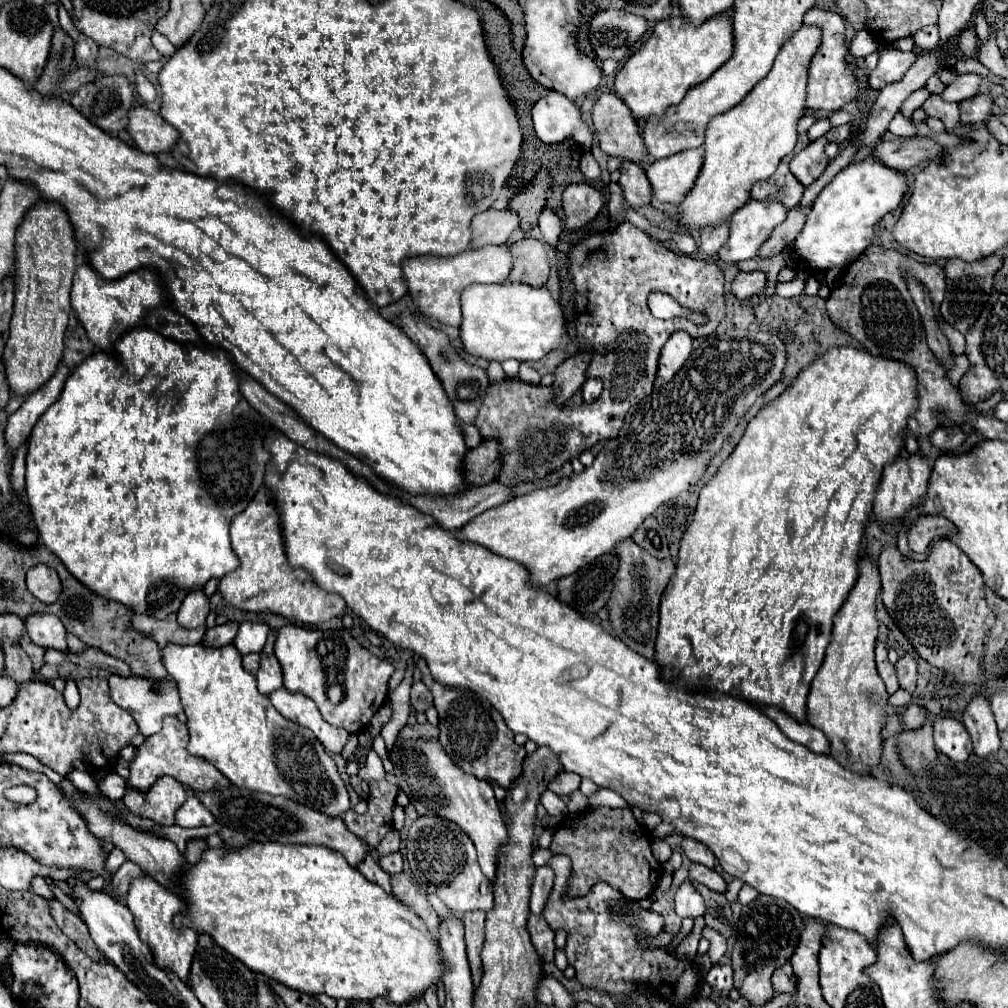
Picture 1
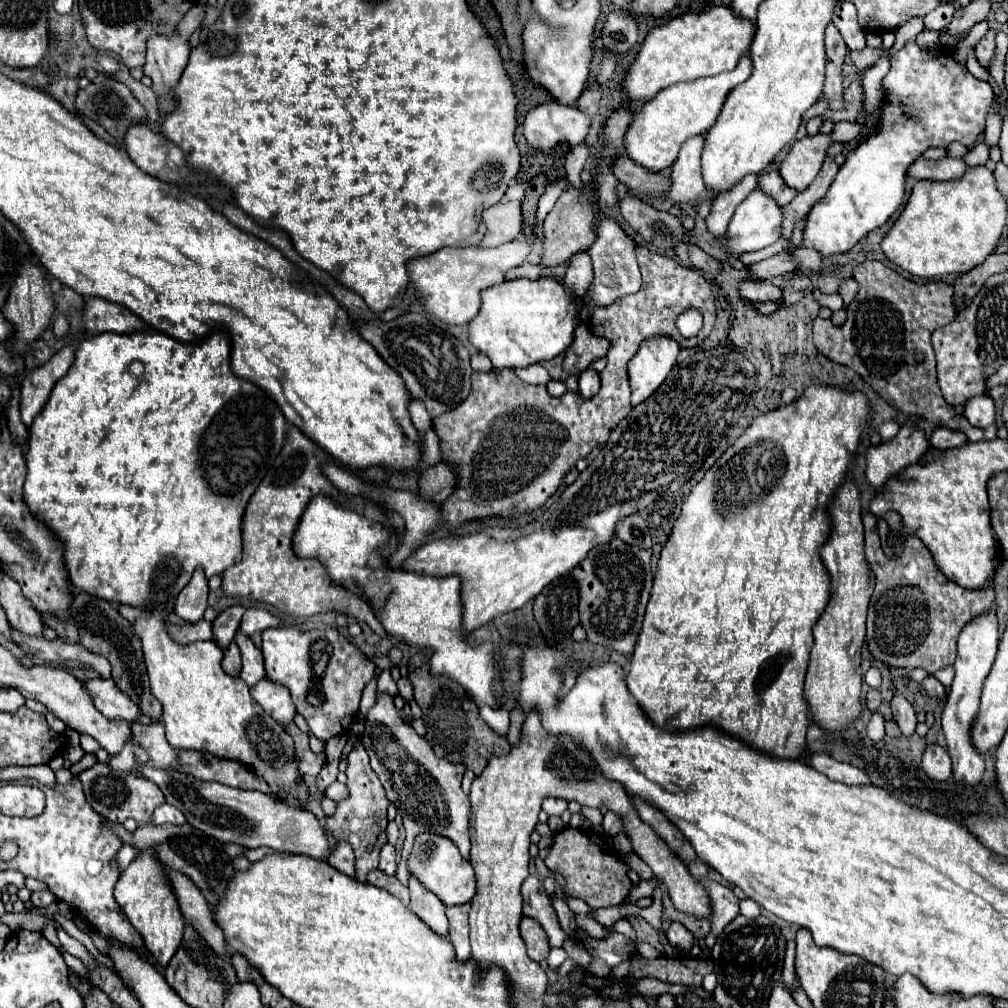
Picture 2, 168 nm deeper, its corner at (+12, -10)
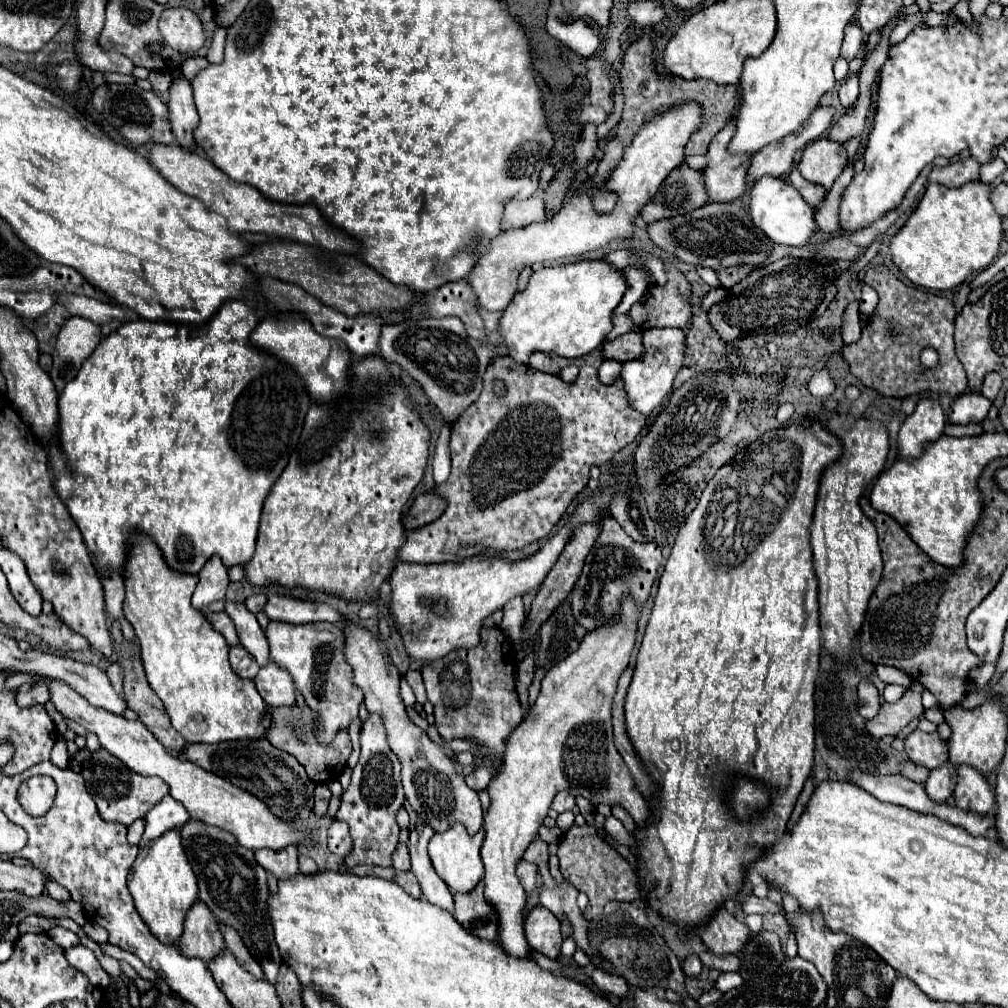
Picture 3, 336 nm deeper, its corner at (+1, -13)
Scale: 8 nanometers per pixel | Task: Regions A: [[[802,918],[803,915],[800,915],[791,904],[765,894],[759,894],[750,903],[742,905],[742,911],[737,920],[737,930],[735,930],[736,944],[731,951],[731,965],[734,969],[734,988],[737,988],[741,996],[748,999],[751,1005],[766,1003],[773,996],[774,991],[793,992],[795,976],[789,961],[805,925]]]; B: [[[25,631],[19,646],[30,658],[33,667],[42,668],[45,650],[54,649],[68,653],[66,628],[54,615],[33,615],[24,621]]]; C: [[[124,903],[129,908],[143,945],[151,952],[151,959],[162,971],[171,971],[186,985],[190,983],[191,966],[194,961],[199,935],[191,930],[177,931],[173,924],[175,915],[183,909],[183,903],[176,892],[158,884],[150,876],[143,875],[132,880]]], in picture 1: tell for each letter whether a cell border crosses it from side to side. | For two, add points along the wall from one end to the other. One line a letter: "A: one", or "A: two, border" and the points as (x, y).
A: two, border (788, 963), (780, 964), (771, 974), (770, 983), (775, 990)
B: two, border (26, 630), (29, 639), (45, 649)
C: one

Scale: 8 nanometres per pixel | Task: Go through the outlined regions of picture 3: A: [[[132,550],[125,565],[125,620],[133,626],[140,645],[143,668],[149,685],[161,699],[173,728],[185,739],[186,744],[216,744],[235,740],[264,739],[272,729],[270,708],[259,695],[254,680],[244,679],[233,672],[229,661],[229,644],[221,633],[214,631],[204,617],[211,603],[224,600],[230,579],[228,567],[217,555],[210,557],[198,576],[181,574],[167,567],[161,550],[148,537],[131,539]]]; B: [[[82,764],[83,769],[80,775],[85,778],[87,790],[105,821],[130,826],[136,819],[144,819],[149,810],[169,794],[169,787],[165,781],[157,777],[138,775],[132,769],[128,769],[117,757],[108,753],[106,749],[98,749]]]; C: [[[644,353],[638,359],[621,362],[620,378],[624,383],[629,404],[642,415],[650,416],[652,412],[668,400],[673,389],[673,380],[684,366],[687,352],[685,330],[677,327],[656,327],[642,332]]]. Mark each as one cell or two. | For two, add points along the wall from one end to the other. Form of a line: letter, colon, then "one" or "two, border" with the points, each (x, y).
A: two, border (198, 576), (192, 592), (191, 603), (203, 612)
B: one
C: one

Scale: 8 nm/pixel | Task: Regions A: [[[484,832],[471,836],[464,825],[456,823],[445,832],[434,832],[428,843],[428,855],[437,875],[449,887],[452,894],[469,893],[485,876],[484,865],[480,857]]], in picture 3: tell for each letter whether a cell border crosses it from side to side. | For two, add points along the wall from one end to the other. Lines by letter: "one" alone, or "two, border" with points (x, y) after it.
A: one

